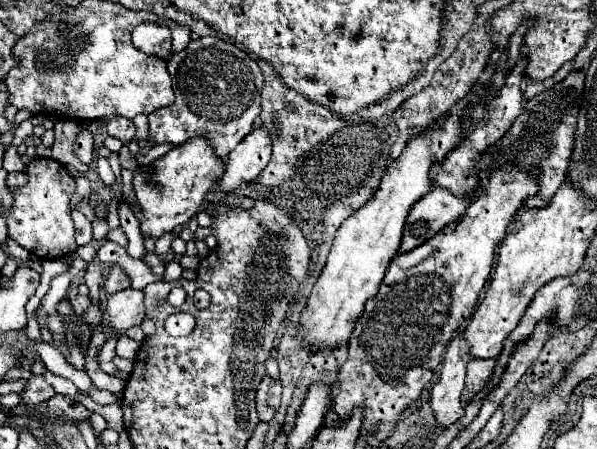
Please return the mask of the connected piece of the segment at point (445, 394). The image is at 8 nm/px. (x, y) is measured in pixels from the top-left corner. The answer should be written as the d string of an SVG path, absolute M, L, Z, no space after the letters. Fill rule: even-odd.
M458 334L450 342L450 346L444 354L440 380L432 386L432 392L430 392L432 410L434 410L434 416L436 416L440 428L448 428L450 424L454 424L456 420L460 420L464 416L464 408L460 404L460 394L464 388L466 366L470 360L472 360L470 346L464 340L464 334Z

